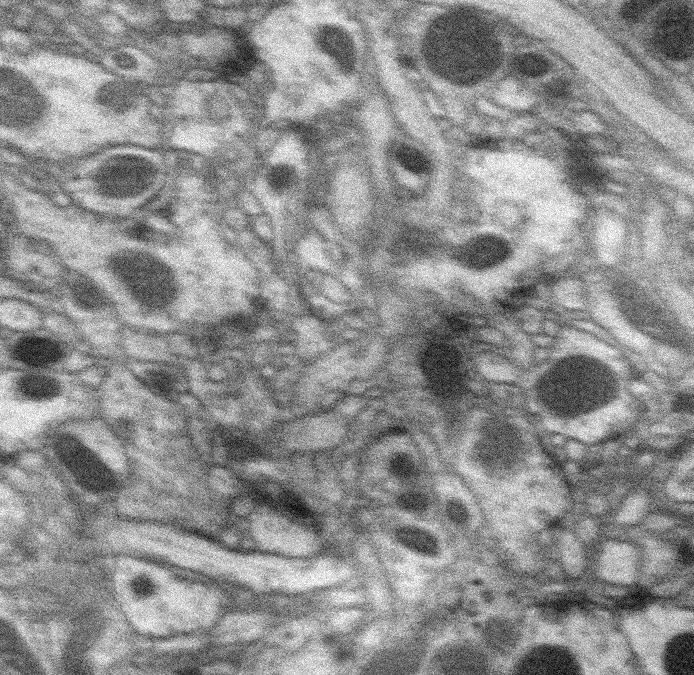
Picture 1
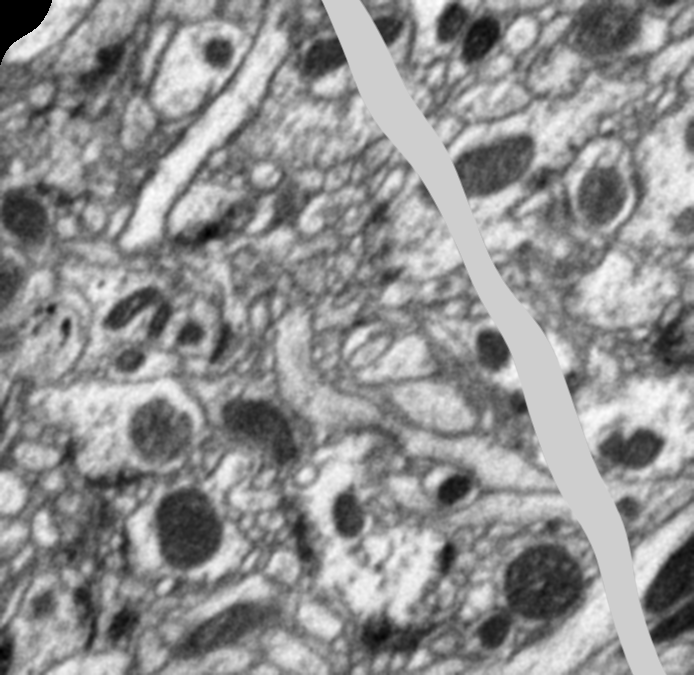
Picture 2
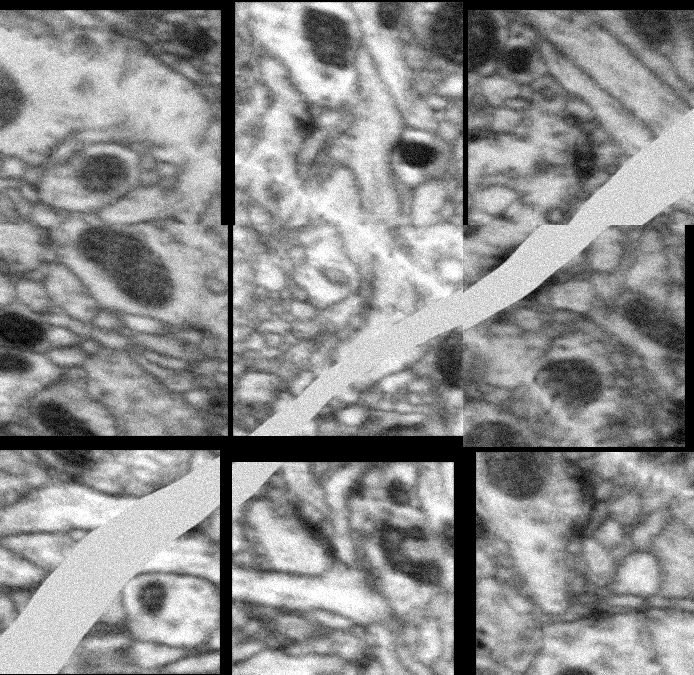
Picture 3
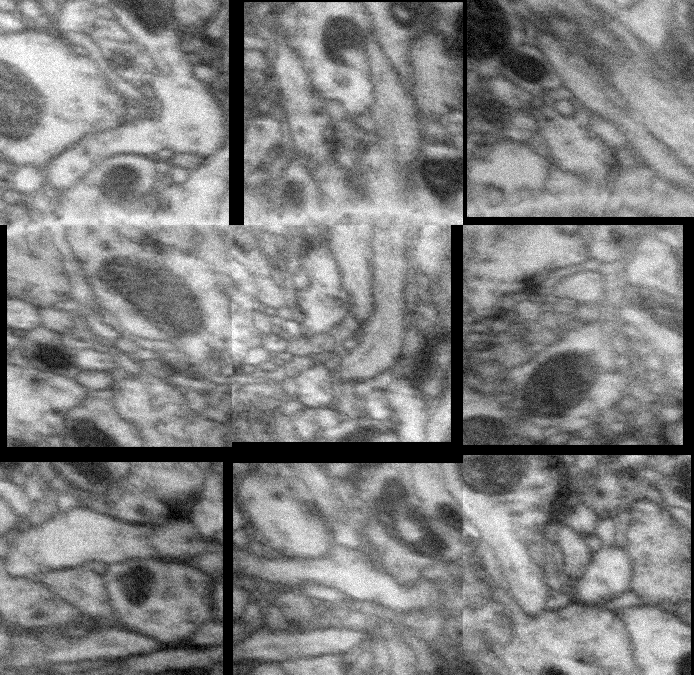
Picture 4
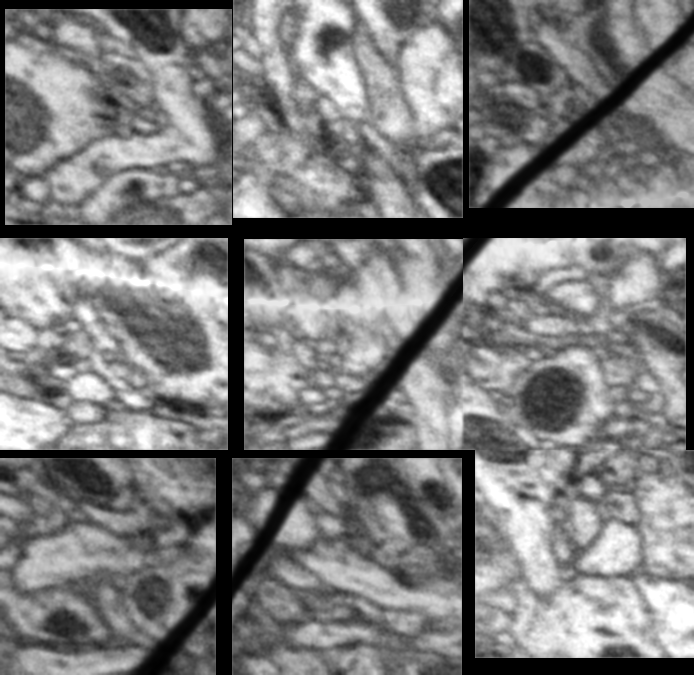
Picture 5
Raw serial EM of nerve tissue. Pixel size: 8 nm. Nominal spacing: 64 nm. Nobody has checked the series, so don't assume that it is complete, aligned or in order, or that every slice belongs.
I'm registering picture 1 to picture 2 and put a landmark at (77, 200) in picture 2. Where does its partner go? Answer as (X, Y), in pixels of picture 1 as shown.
(338, 644)

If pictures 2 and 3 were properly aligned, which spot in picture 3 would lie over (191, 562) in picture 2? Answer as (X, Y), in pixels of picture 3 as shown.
(598, 373)

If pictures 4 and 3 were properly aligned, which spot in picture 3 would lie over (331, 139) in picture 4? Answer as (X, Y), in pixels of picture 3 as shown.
(310, 126)

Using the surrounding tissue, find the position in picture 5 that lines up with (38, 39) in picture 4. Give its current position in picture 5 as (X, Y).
(36, 50)

